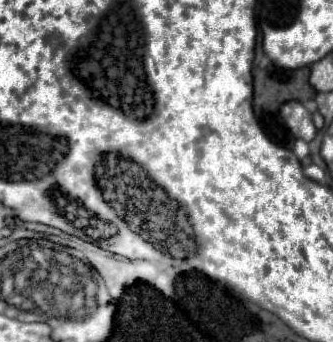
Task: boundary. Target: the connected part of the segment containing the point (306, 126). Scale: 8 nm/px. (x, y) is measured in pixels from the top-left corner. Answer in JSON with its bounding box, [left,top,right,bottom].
[281,100,317,142]

